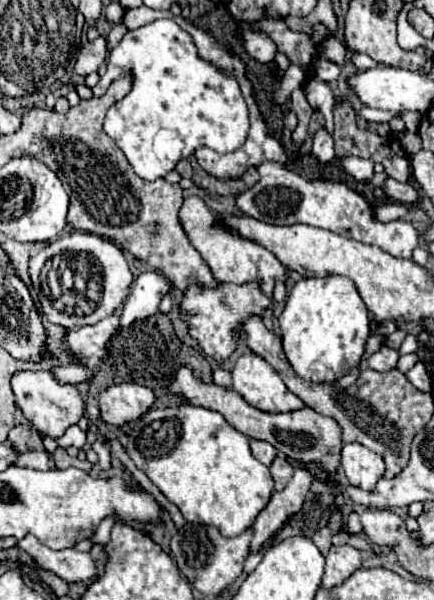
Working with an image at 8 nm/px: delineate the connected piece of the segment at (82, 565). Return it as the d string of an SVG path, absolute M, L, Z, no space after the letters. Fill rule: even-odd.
M25 536L23 540L19 540L17 546L27 554L31 554L31 558L41 568L55 572L59 578L63 578L69 584L87 582L97 576L97 568L89 552L79 552L73 548L51 550L39 540L35 540L35 536Z

